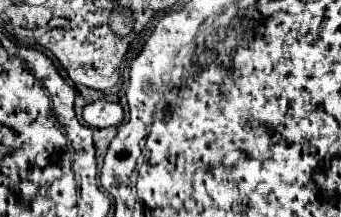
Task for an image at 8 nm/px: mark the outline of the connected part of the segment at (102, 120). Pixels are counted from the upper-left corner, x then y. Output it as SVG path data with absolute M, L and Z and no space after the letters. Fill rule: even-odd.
M92 101L84 107L82 117L92 127L108 127L108 125L122 123L124 111L120 103L114 101Z

